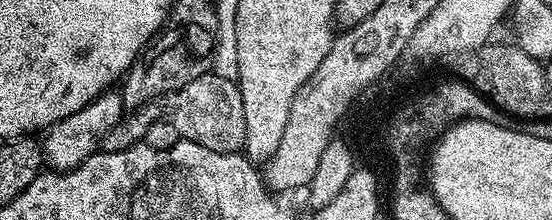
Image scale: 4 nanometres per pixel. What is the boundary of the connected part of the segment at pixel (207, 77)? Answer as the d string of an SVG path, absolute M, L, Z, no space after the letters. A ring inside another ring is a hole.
M214 72L203 74L185 84L166 99L166 117L177 128L180 139L196 142L217 152L233 154L243 150L245 144L245 104L241 102L238 81L223 79Z

